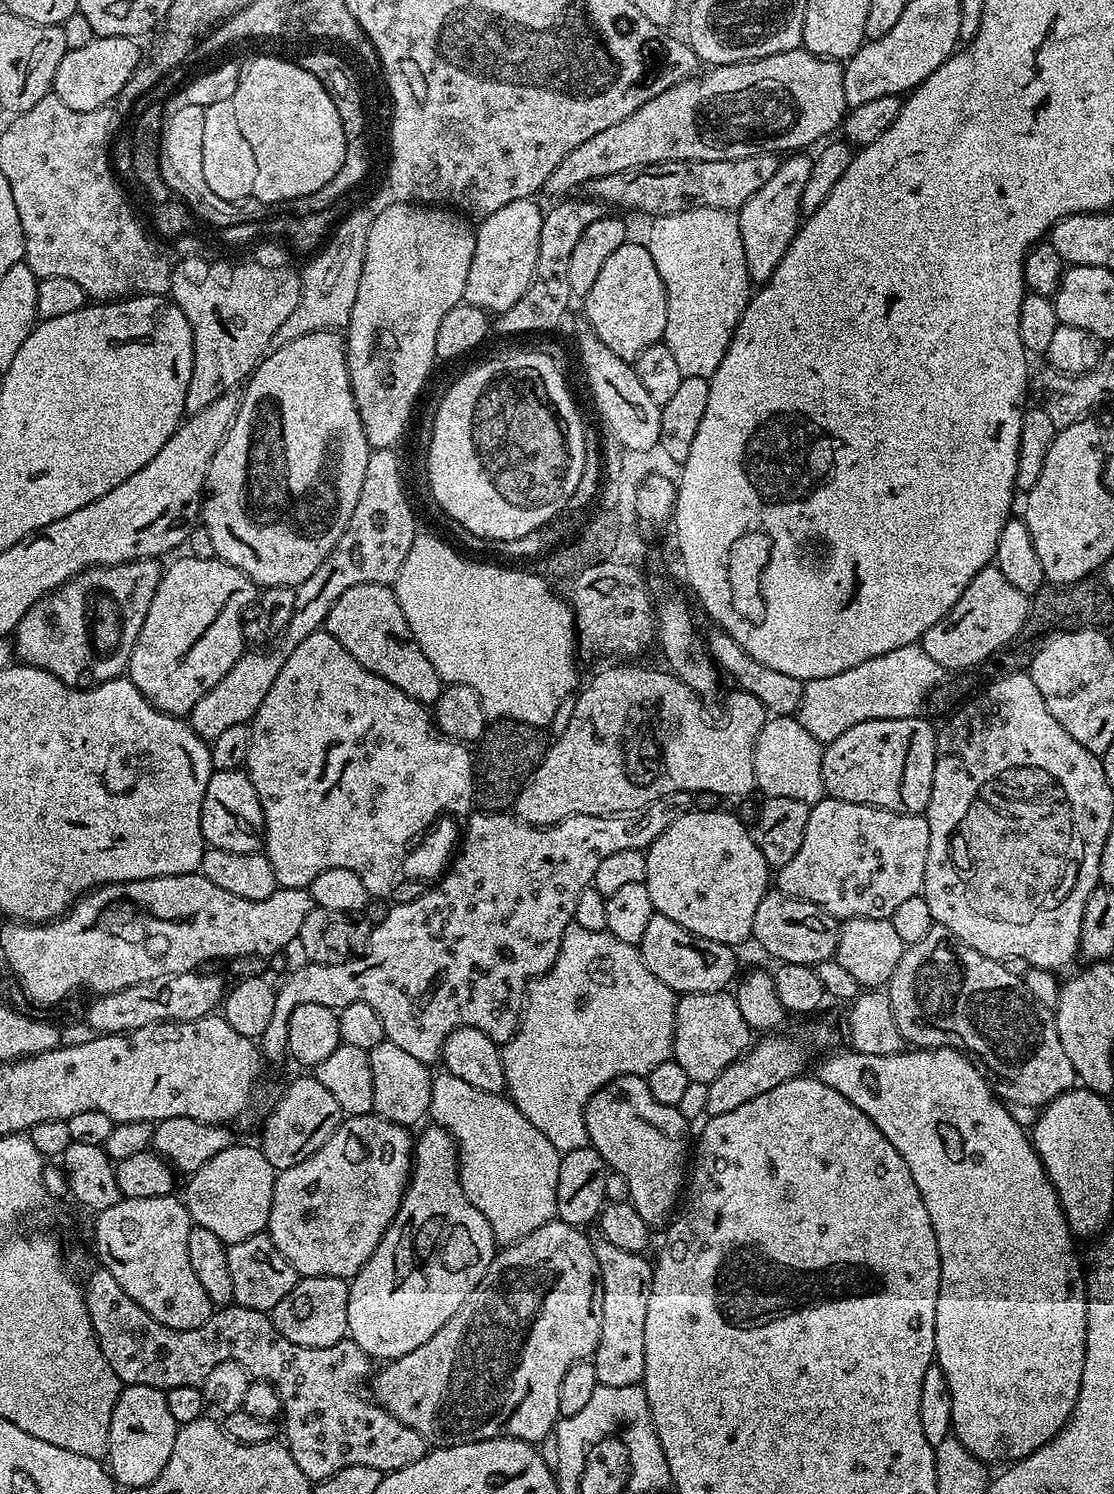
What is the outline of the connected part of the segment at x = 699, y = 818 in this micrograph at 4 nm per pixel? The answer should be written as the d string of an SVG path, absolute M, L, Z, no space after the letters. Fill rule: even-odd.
M689 810L679 816L646 849L646 878L643 884L648 888L653 909L670 918L670 922L678 922L678 926L690 930L695 936L740 946L744 939L747 941L751 937L754 910L758 910L758 902L762 902L770 890L770 869L747 823L744 825L728 812L696 811Z

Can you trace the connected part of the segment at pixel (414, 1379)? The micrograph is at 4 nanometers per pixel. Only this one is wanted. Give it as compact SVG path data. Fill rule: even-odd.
M558 1218L540 1226L533 1232L536 1236L562 1236L562 1240L570 1240L570 1244L578 1244L578 1276L562 1276L560 1284L556 1288L552 1288L552 1292L548 1292L548 1290L542 1292L540 1288L536 1288L534 1292L522 1292L522 1288L512 1288L512 1290L500 1288L498 1286L498 1257L495 1257L490 1262L486 1274L482 1274L482 1282L478 1282L478 1286L474 1286L474 1290L470 1290L470 1298L466 1298L466 1302L462 1302L462 1306L458 1306L454 1318L450 1318L450 1322L446 1322L446 1326L442 1326L442 1330L438 1330L438 1334L434 1334L434 1338L430 1338L422 1346L418 1346L418 1350L410 1350L410 1354L399 1356L396 1360L387 1361L381 1367L384 1369L381 1372L379 1369L371 1377L371 1399L380 1407L386 1409L391 1416L398 1418L398 1422L402 1422L406 1426L410 1426L410 1430L422 1434L424 1441L432 1448L449 1448L450 1446L462 1446L470 1442L499 1440L501 1438L525 1440L528 1444L536 1446L539 1445L539 1440L544 1440L547 1436L549 1439L553 1435L557 1421L561 1418L558 1410L558 1389L562 1387L562 1378L566 1378L566 1370L570 1370L570 1366L585 1363L589 1358L595 1357L598 1338L602 1334L600 1267L592 1249L593 1241L588 1240L580 1232L583 1231L577 1225L567 1224Z

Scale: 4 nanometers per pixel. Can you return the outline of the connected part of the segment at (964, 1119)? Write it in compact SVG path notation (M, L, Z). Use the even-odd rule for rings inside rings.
M916 1046L908 1050L912 1052L901 1050L888 1054L847 1051L841 1056L826 1057L820 1064L818 1078L826 1086L838 1090L838 1094L850 1098L850 1102L854 1102L854 1106L858 1106L858 1110L862 1110L862 1114L869 1116L874 1126L878 1126L878 1130L886 1134L890 1146L894 1146L894 1150L902 1154L902 1162L910 1166L910 1174L914 1178L914 1186L918 1186L918 1194L926 1206L926 1214L930 1214L930 1226L934 1226L934 1238L938 1238L940 1289L934 1322L935 1363L939 1364L942 1374L946 1374L946 1382L950 1386L951 1435L955 1436L970 1454L983 1462L1025 1460L1031 1452L1051 1442L1064 1428L1064 1423L1068 1421L1078 1402L1078 1390L1082 1386L1082 1366L1086 1362L1088 1325L1086 1272L1083 1267L1080 1269L1080 1260L1072 1253L1074 1237L1072 1231L1068 1229L1064 1211L1058 1202L1058 1194L1042 1166L1040 1155L1032 1145L1031 1135L1008 1113L1009 1105L997 1093L997 1097L992 1093L992 1088L988 1085L989 1077L960 1048Z

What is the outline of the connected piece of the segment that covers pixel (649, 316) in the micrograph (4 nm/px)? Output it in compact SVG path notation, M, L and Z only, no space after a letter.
M632 243L618 246L618 250L606 258L606 266L602 266L594 286L590 286L582 300L590 331L602 338L618 358L629 362L635 361L646 346L663 341L668 309L666 286L662 274L658 274L658 266L654 266L654 258L650 258L643 243Z

